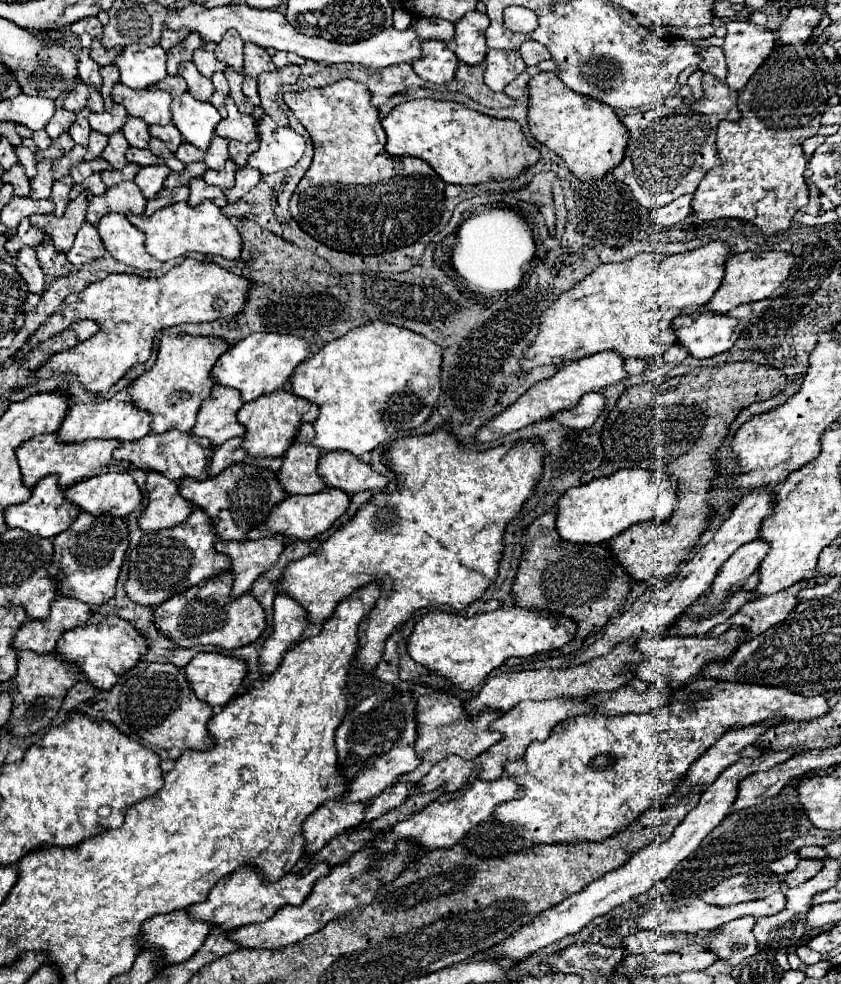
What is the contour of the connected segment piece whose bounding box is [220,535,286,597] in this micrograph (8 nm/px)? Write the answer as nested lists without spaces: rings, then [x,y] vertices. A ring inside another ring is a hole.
[[[274,535],[258,541],[222,541],[220,551],[230,555],[234,585],[232,597],[240,597],[250,591],[256,577],[260,577],[268,567],[276,563],[280,551],[284,549],[284,535]]]

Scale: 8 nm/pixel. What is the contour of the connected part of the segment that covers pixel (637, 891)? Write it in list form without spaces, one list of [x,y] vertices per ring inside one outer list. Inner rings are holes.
[[[780,751],[780,753],[762,753],[760,757],[756,759],[738,759],[732,767],[728,767],[720,779],[716,779],[716,783],[712,783],[712,787],[708,787],[698,805],[684,817],[684,821],[674,829],[672,837],[664,843],[648,843],[644,845],[640,851],[632,853],[632,857],[622,865],[618,867],[616,871],[608,871],[608,875],[596,879],[596,883],[588,885],[584,891],[572,895],[570,899],[566,899],[564,903],[544,911],[538,919],[534,919],[534,923],[530,925],[524,925],[520,927],[510,939],[502,941],[500,945],[492,947],[486,955],[490,957],[508,957],[508,959],[514,959],[514,961],[522,961],[526,959],[528,955],[536,953],[538,949],[550,945],[550,943],[556,943],[560,939],[564,939],[566,935],[574,935],[578,933],[580,929],[584,929],[592,919],[600,917],[600,915],[606,915],[606,911],[612,911],[628,901],[632,901],[634,897],[650,891],[658,881],[666,879],[672,869],[682,861],[686,859],[692,851],[696,851],[696,847],[700,845],[700,841],[716,827],[720,825],[720,821],[730,813],[730,805],[734,803],[736,799],[736,793],[738,793],[738,783],[750,775],[750,773],[756,773],[756,771],[768,771],[780,763],[784,763],[788,757],[792,757],[794,751]]]

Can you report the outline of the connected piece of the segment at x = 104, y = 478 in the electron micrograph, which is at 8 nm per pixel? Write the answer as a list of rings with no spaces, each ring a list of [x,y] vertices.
[[[104,473],[104,475],[96,475],[90,479],[84,479],[80,483],[74,483],[72,487],[66,489],[66,497],[72,503],[76,503],[80,509],[84,509],[92,515],[110,513],[116,517],[128,517],[142,503],[142,489],[138,487],[136,479],[130,473]]]

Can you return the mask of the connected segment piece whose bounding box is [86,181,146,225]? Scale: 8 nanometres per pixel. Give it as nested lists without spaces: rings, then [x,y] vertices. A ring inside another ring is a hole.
[[[124,181],[118,183],[114,187],[108,187],[104,191],[104,195],[96,195],[90,203],[88,203],[88,213],[86,213],[86,221],[96,225],[100,221],[102,215],[118,211],[118,213],[144,213],[146,207],[146,197],[142,195],[140,187],[136,187],[134,181]]]

